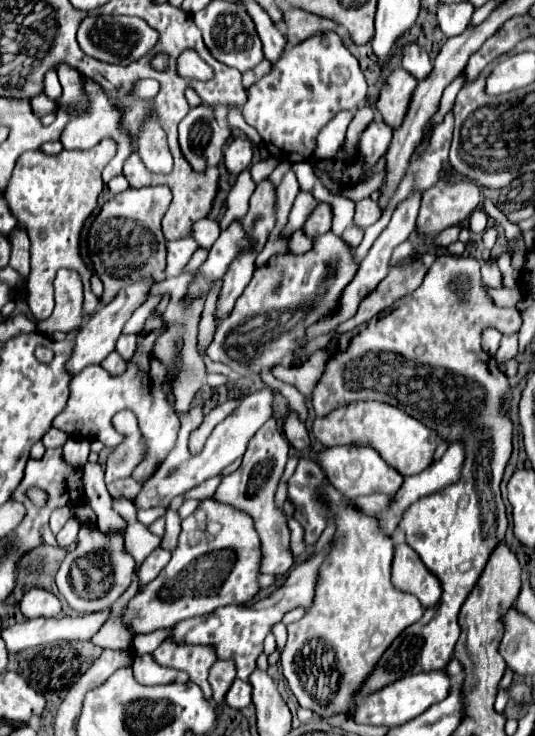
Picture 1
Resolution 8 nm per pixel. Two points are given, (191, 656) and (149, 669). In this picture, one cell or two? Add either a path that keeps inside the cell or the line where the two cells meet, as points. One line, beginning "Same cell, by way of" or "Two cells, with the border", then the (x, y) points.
Two cells, with the border (152, 654), (152, 657), (160, 665), (173, 667), (178, 671), (187, 673), (189, 680)

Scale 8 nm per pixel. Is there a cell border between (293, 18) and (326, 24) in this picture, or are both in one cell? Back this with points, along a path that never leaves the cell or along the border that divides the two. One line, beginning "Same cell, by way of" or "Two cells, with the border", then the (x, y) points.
Same cell, by way of (309, 26)

